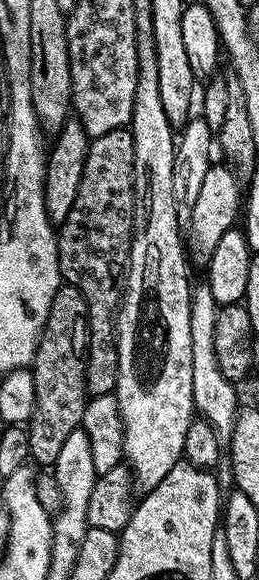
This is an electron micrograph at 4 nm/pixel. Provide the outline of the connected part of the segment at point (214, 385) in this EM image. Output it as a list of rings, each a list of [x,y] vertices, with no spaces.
[[[198,284],[190,291],[190,323],[192,324],[192,396],[194,409],[212,424],[219,436],[229,435],[240,409],[235,383],[229,382],[216,364],[216,316],[219,304],[205,284]]]

